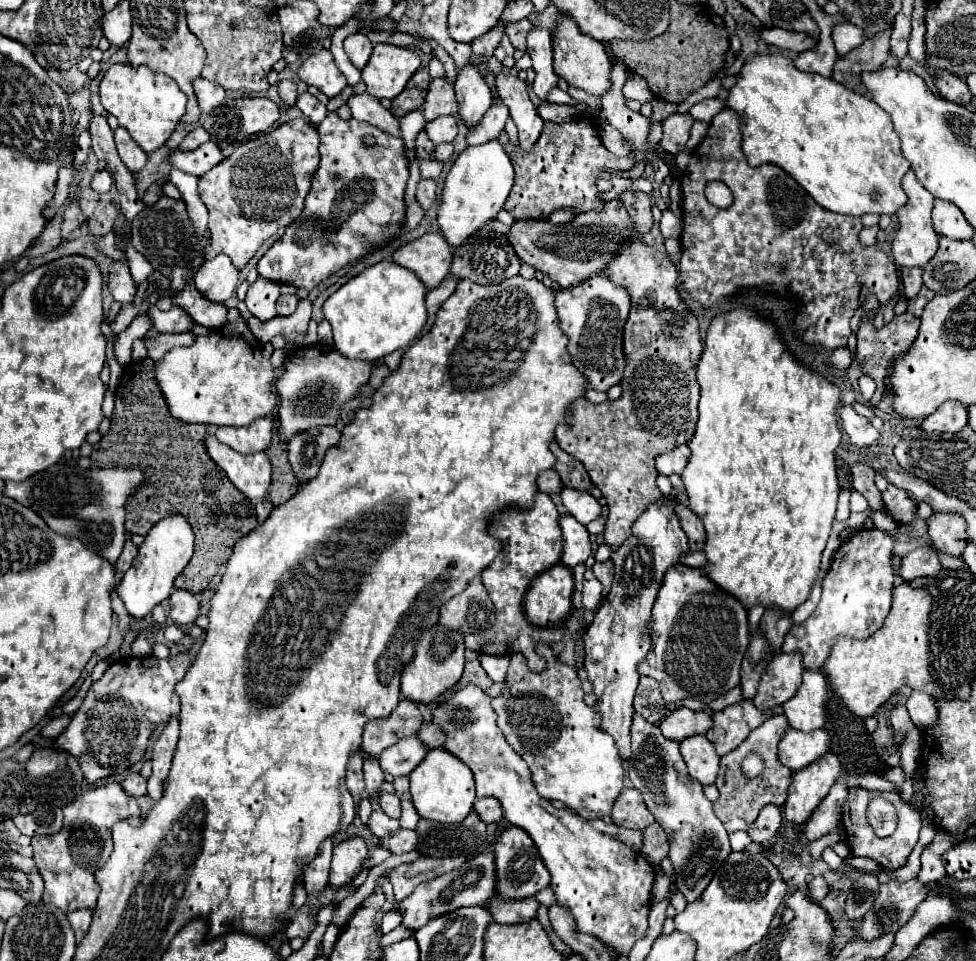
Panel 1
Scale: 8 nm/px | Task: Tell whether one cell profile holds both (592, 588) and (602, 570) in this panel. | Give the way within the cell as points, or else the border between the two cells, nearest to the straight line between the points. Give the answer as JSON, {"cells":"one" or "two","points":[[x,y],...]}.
{"cells":"two","points":[[592,569],[594,576],[596,576],[596,578],[602,583],[603,599]]}

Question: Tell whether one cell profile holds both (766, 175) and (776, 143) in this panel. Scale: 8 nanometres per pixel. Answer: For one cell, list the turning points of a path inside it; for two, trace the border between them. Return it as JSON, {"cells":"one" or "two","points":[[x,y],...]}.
{"cells":"two","points":[[733,111],[739,117],[739,121],[741,121],[742,150],[745,152],[748,164],[754,168],[768,164],[782,168],[815,201]]}

